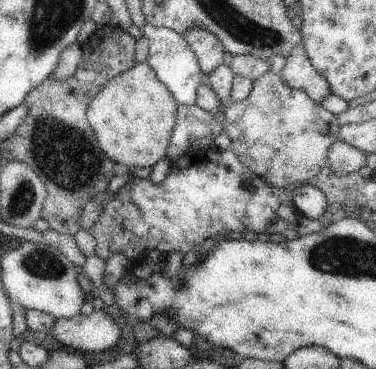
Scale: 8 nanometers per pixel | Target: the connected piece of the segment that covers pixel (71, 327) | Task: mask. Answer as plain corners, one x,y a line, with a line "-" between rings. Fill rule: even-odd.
100,309
89,316
80,313
72,318
56,318
51,335
76,351
102,353
117,345
121,329
110,314

